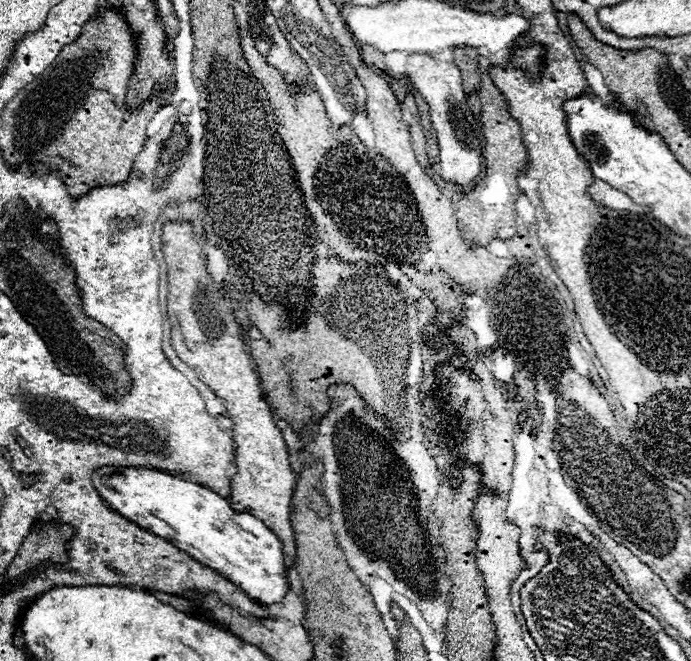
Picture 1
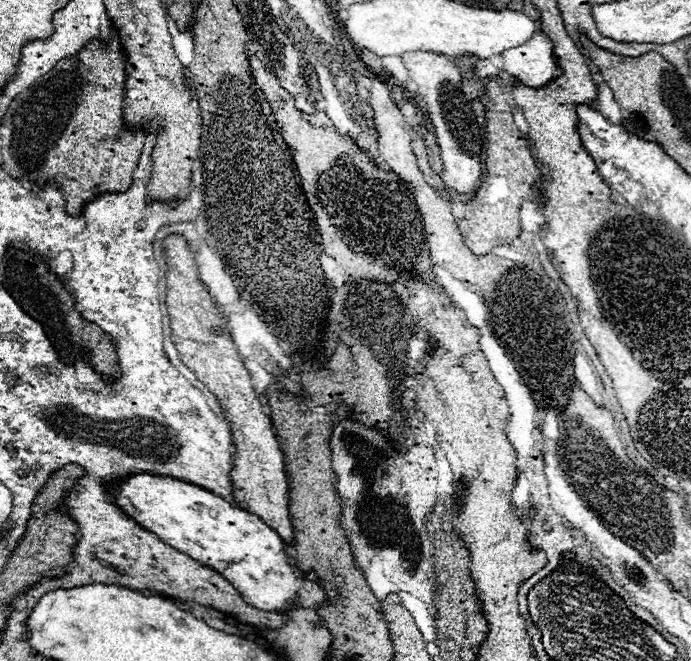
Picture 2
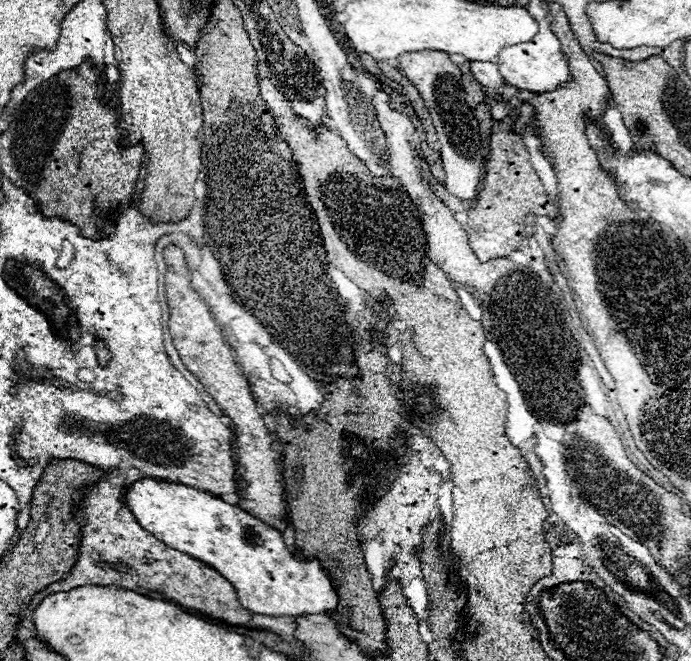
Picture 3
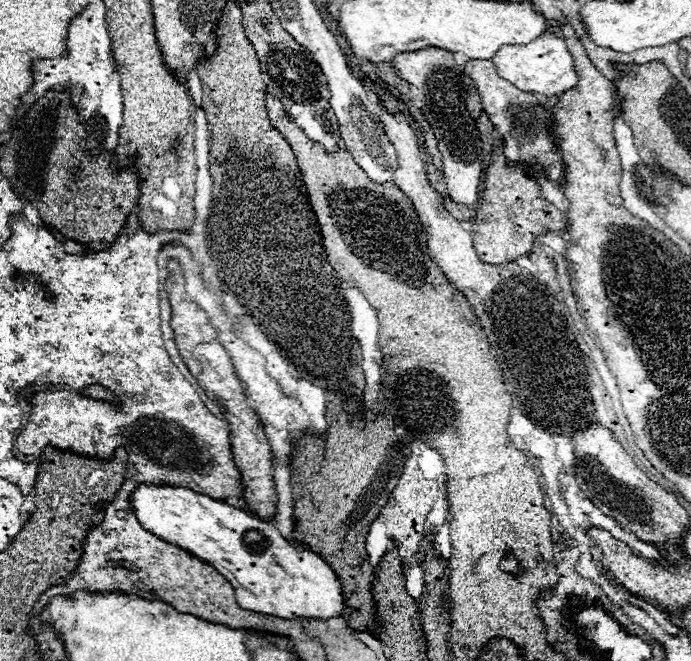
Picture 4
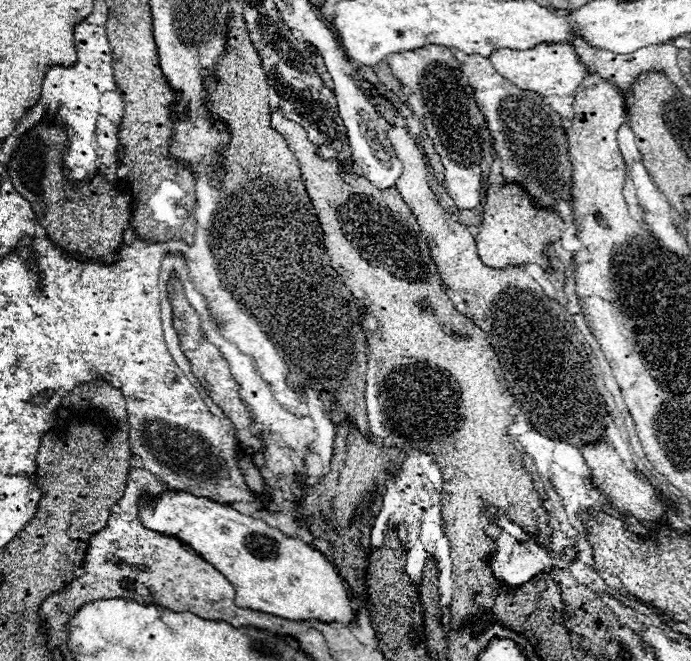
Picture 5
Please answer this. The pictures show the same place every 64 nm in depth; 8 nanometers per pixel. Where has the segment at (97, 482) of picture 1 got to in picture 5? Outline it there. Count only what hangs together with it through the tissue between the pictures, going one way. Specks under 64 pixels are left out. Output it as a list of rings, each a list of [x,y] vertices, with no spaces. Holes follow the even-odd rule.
[[[164,492],[158,498],[150,498],[148,494],[140,496],[140,522],[164,536],[174,536],[182,540],[182,544],[196,550],[206,562],[210,562],[218,572],[222,572],[236,590],[236,604],[240,608],[250,608],[274,616],[282,616],[286,620],[320,620],[320,622],[352,622],[356,618],[352,610],[352,600],[348,598],[346,582],[340,578],[338,570],[312,546],[304,544],[298,538],[290,538],[282,534],[278,528],[268,526],[262,520],[252,516],[244,516],[226,504],[218,504],[210,498],[192,496],[190,492]]]

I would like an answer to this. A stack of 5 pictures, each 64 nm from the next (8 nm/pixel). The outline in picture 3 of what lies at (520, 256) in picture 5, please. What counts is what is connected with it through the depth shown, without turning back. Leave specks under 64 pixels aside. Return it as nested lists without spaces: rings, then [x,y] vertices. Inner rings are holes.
[[[510,116],[498,122],[498,132],[492,132],[490,140],[490,158],[484,168],[484,182],[468,210],[468,222],[462,226],[468,234],[470,248],[480,260],[504,258],[508,252],[518,250],[518,242],[526,238],[524,214],[542,214],[552,220],[558,214],[554,202],[544,194],[542,182],[530,164],[522,138],[512,132]]]

